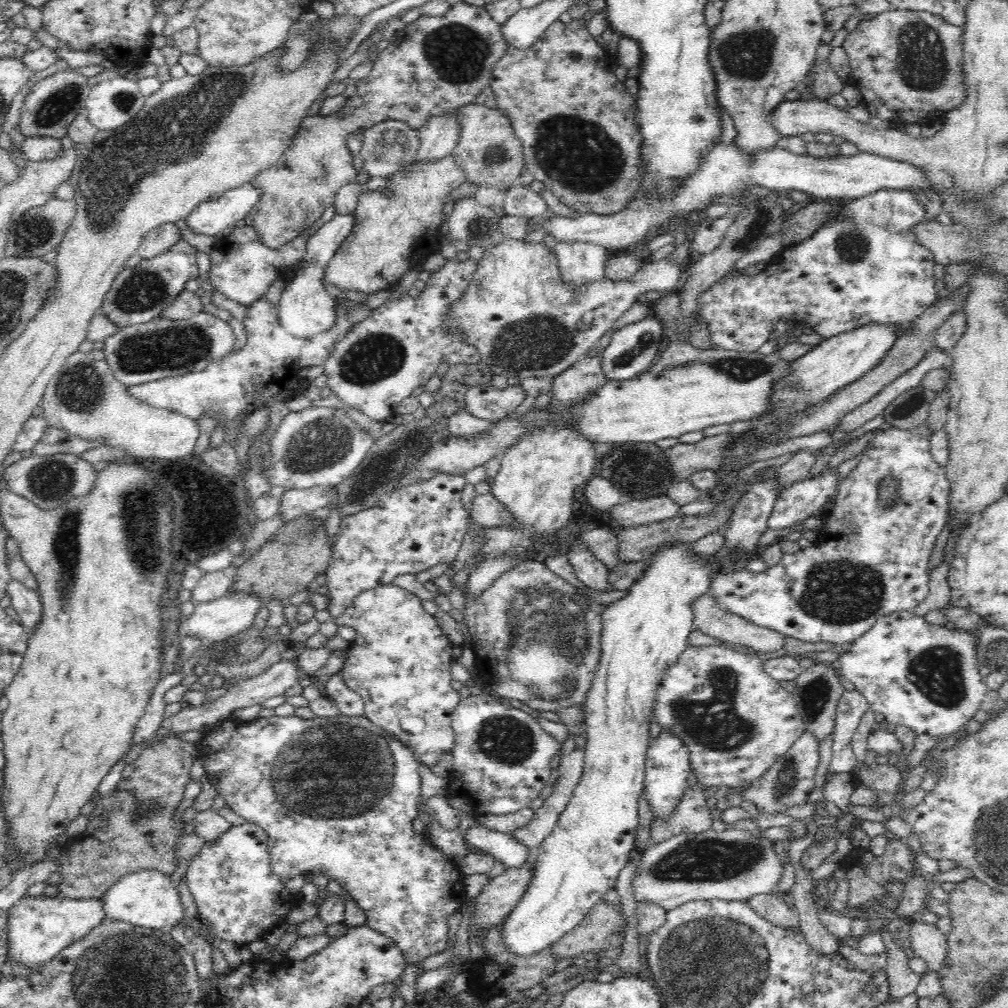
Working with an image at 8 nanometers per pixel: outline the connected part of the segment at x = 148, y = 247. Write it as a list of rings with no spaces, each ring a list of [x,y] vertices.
[[[168,222],[168,224],[162,224],[162,226],[146,232],[137,253],[142,259],[154,258],[166,252],[166,250],[170,250],[170,248],[180,240],[180,230],[178,226],[172,222]]]

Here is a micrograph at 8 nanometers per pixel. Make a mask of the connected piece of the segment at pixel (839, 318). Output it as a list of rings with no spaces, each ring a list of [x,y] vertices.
[[[878,190],[868,196],[856,198],[852,202],[846,202],[840,206],[840,214],[834,216],[834,220],[828,220],[827,225],[822,225],[812,236],[806,237],[803,241],[794,245],[783,247],[768,262],[767,267],[756,276],[743,276],[741,274],[728,274],[722,280],[717,281],[710,290],[702,293],[697,300],[700,316],[706,321],[710,340],[714,349],[726,349],[738,352],[757,351],[764,342],[773,337],[771,332],[774,329],[776,321],[780,318],[787,318],[791,323],[805,322],[807,330],[820,334],[823,340],[833,336],[850,332],[866,324],[900,324],[908,326],[912,320],[916,320],[926,308],[932,306],[937,301],[938,292],[935,288],[936,278],[934,277],[935,260],[933,254],[918,243],[916,235],[912,228],[924,223],[925,220],[924,206],[916,200],[911,192],[902,190]]]

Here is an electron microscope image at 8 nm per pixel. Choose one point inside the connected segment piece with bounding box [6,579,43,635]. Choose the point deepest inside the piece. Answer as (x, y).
(27, 603)

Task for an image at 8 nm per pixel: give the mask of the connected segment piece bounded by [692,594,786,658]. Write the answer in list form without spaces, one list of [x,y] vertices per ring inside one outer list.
[[[709,594],[696,598],[696,602],[692,604],[692,609],[694,609],[694,629],[701,630],[705,635],[720,639],[724,643],[746,646],[751,652],[755,652],[764,658],[773,654],[774,650],[780,650],[786,644],[784,635],[770,628],[758,627],[758,625],[750,623],[746,618],[724,611]]]

